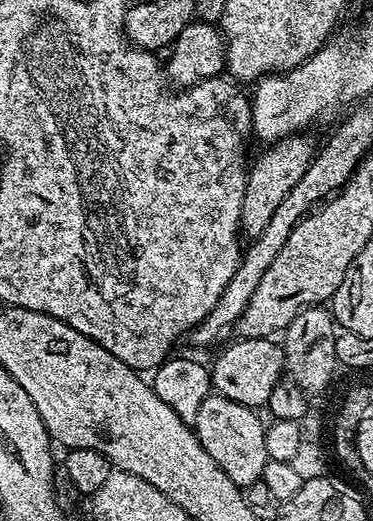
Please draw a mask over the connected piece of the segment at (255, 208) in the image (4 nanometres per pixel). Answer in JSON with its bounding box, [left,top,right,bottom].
[240,133,318,240]

